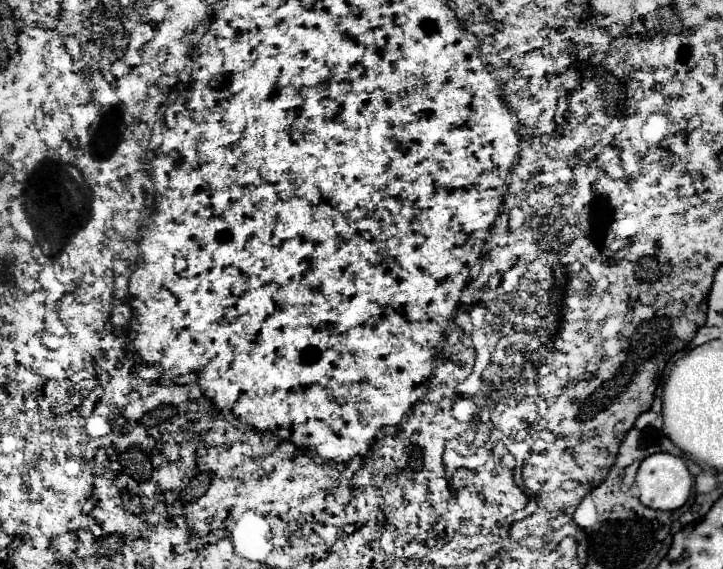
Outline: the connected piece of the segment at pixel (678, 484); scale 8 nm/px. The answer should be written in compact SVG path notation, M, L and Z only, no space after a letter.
M670 453L646 457L636 475L638 497L650 509L680 509L692 491L692 477L686 463Z

